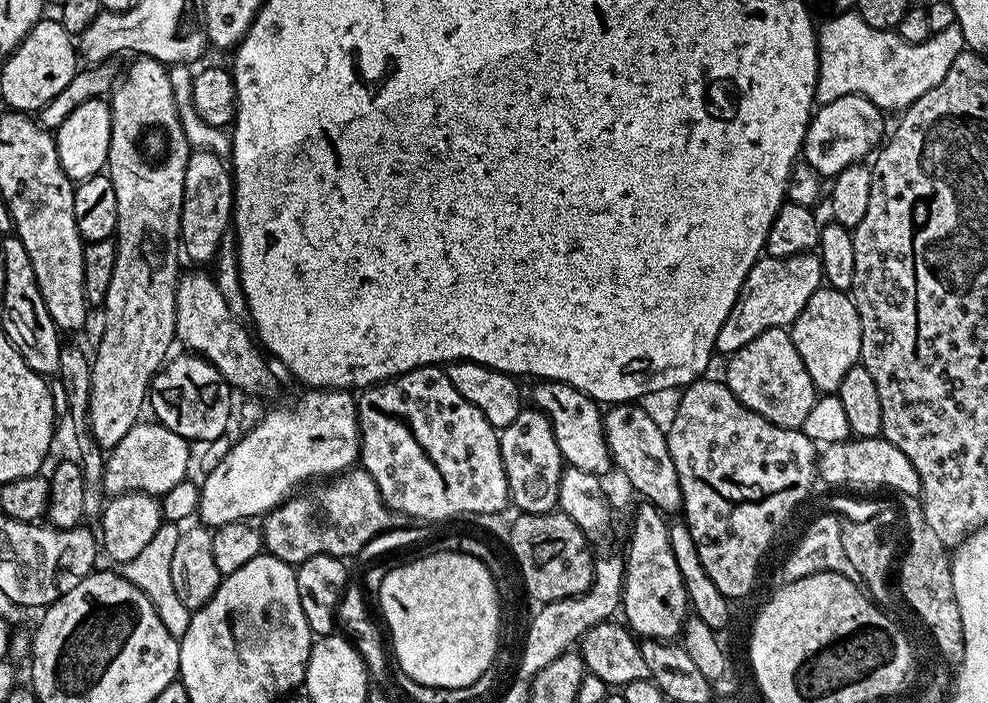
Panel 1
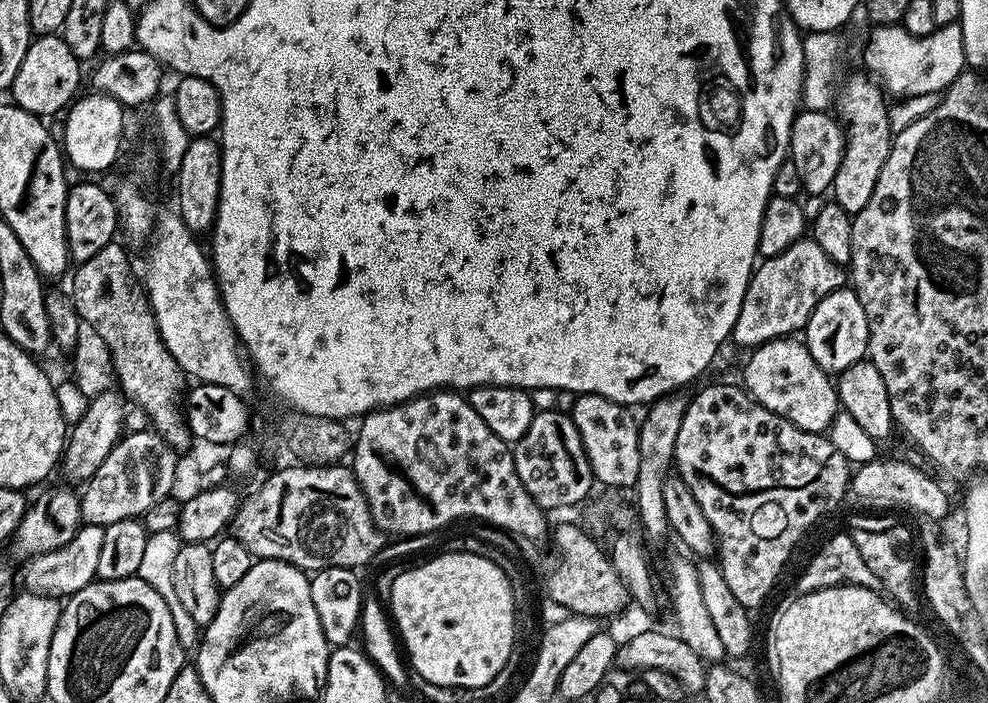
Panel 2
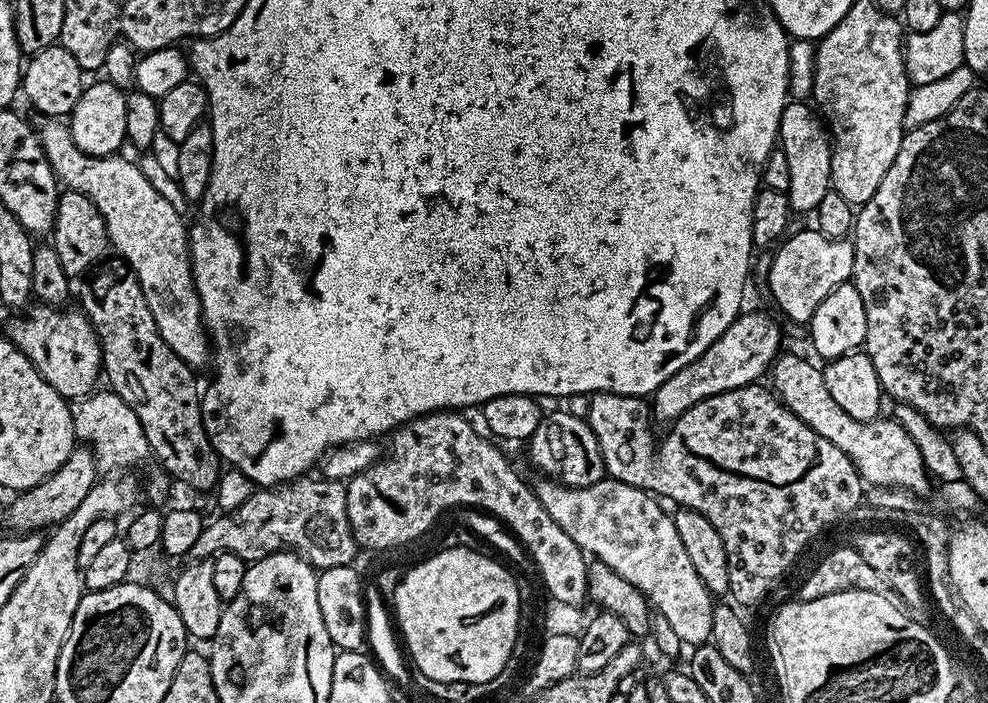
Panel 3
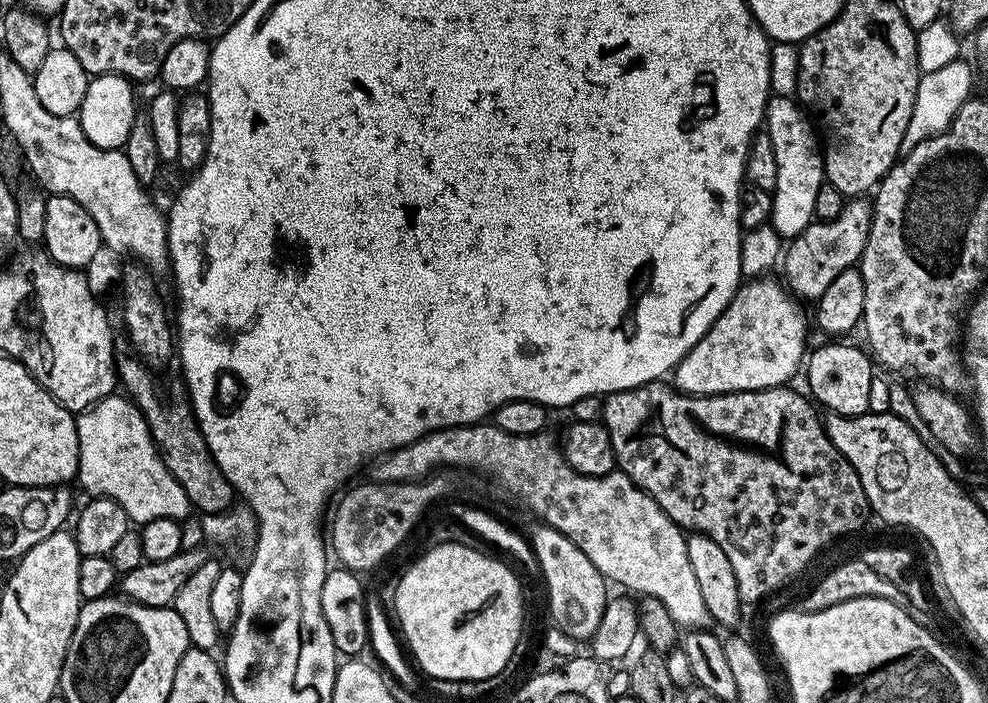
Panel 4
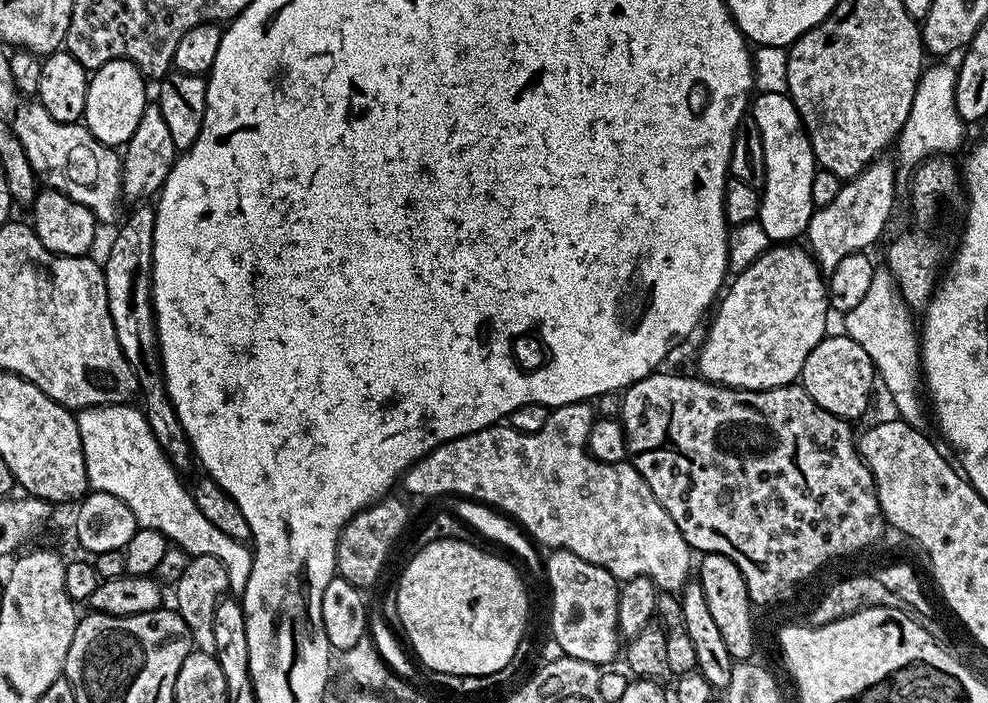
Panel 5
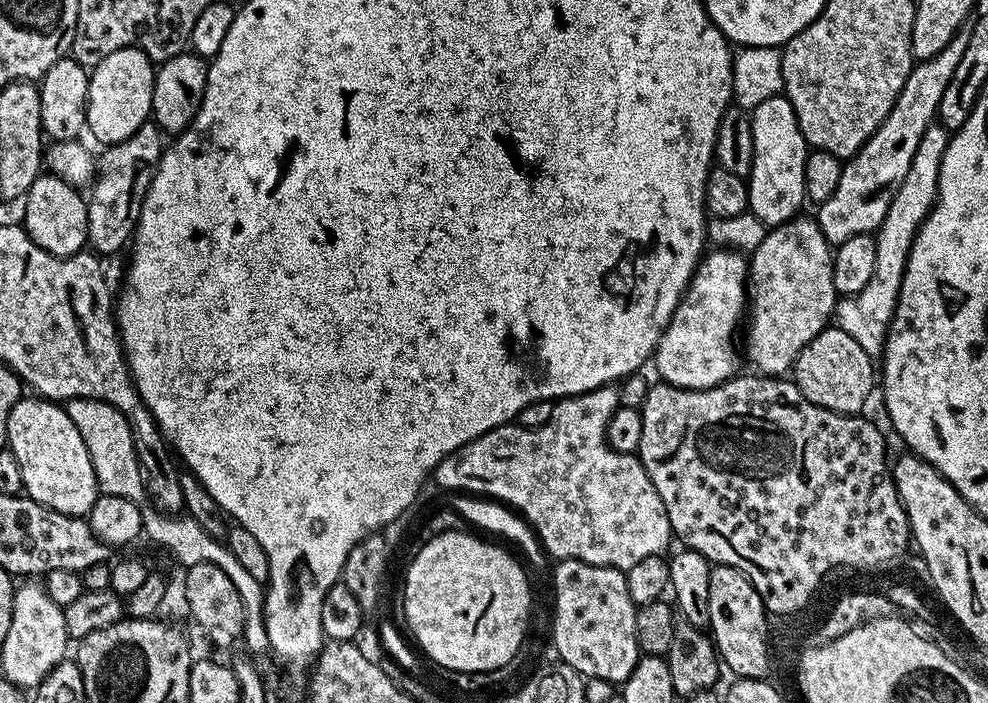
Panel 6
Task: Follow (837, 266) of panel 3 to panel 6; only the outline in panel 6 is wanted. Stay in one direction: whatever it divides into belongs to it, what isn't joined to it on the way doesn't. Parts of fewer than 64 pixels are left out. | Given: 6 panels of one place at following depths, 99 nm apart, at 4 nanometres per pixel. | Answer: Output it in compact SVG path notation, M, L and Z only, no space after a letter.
M966 22L934 58L913 63L890 114L886 114L876 133L844 164L835 194L816 210L817 224L829 245L839 246L846 238L875 233L882 218L886 218L886 210L890 210L890 202L902 178L906 178L906 170L910 170L910 158L914 158L922 134L937 119L936 108L942 102L946 86L950 86L950 78L954 78L954 69L962 62L962 54L966 54L966 46L970 46L971 33L972 24Z

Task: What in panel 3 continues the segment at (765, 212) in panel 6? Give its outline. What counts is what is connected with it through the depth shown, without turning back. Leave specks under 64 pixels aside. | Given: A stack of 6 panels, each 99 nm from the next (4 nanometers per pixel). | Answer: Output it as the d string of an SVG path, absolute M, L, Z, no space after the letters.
M807 103L785 104L780 119L778 144L783 148L786 163L790 166L790 186L787 193L793 213L815 213L818 202L825 200L832 183L832 146L821 117Z

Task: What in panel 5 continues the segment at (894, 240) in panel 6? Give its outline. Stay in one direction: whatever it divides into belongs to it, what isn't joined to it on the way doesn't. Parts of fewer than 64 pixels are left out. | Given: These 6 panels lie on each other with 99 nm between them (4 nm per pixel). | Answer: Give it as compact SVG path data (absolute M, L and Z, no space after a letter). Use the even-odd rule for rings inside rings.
M948 62L932 63L929 63L920 73L910 114L902 126L900 135L894 141L894 149L896 148L894 167L896 182L900 186L907 185L911 181L913 172L929 156L955 153L955 148L964 140L966 122L958 114L956 105L956 68L948 65ZM877 267L870 278L870 290L866 290L854 310L843 313L842 332L858 342L858 346L862 346L866 354L870 354L870 362L876 367L879 383L884 383L893 406L900 411L897 412L899 419L920 426L923 425L924 412L926 416L926 400L922 395L918 328L917 325L912 325L912 313L913 309L904 300L892 273L887 267Z

